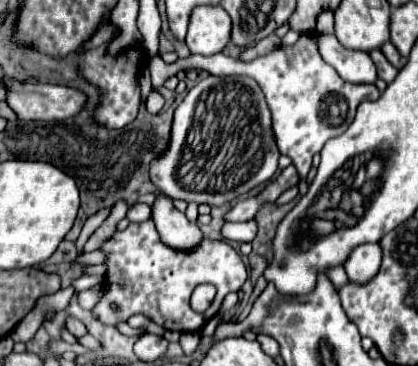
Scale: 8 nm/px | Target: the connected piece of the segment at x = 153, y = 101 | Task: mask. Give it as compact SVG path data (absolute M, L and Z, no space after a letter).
M152 90L146 100L145 106L149 113L156 114L162 109L164 103L164 97L160 93Z

